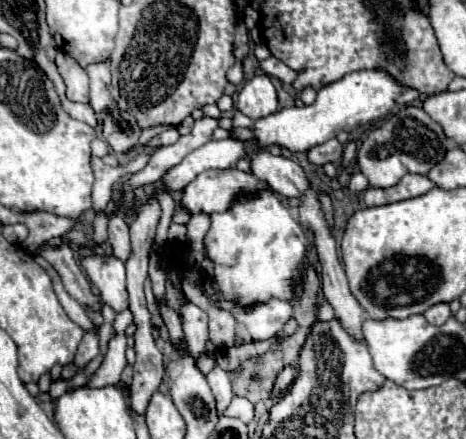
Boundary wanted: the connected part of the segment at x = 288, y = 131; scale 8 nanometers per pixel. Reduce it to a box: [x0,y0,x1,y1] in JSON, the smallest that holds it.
[253,70,407,152]

